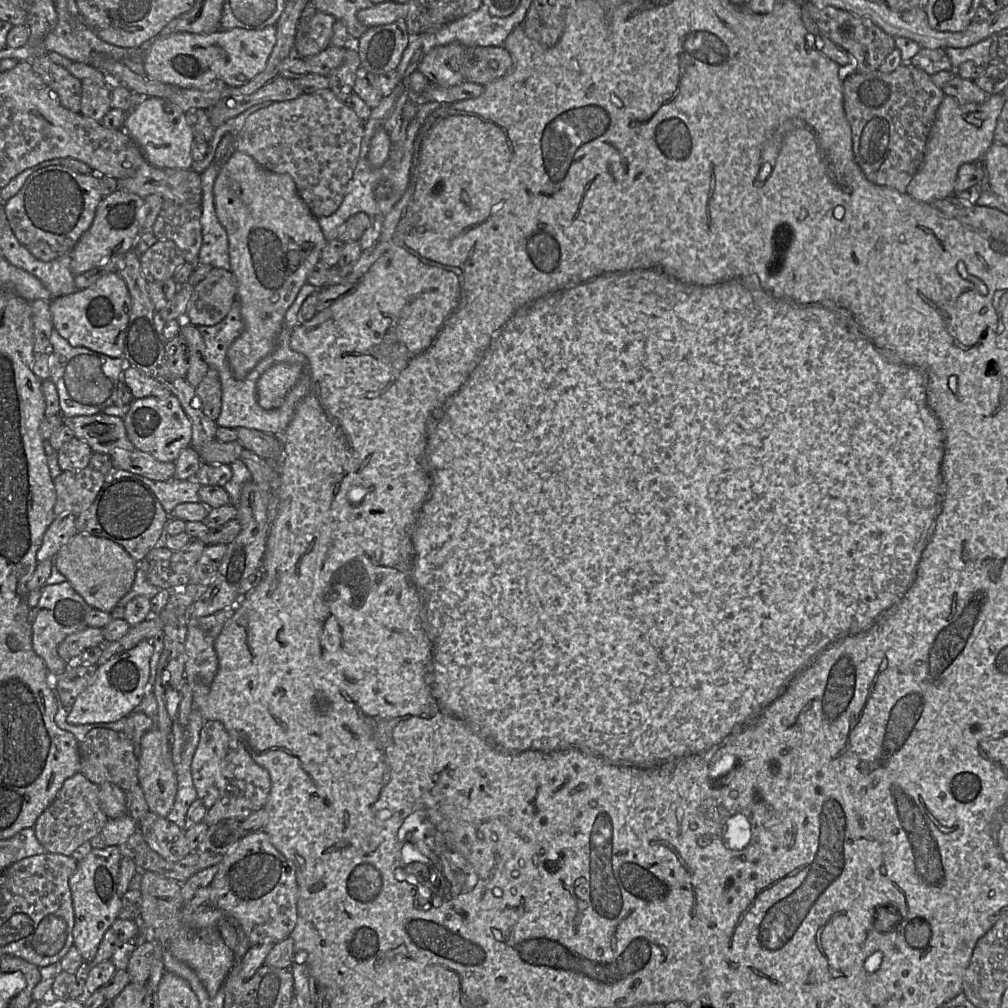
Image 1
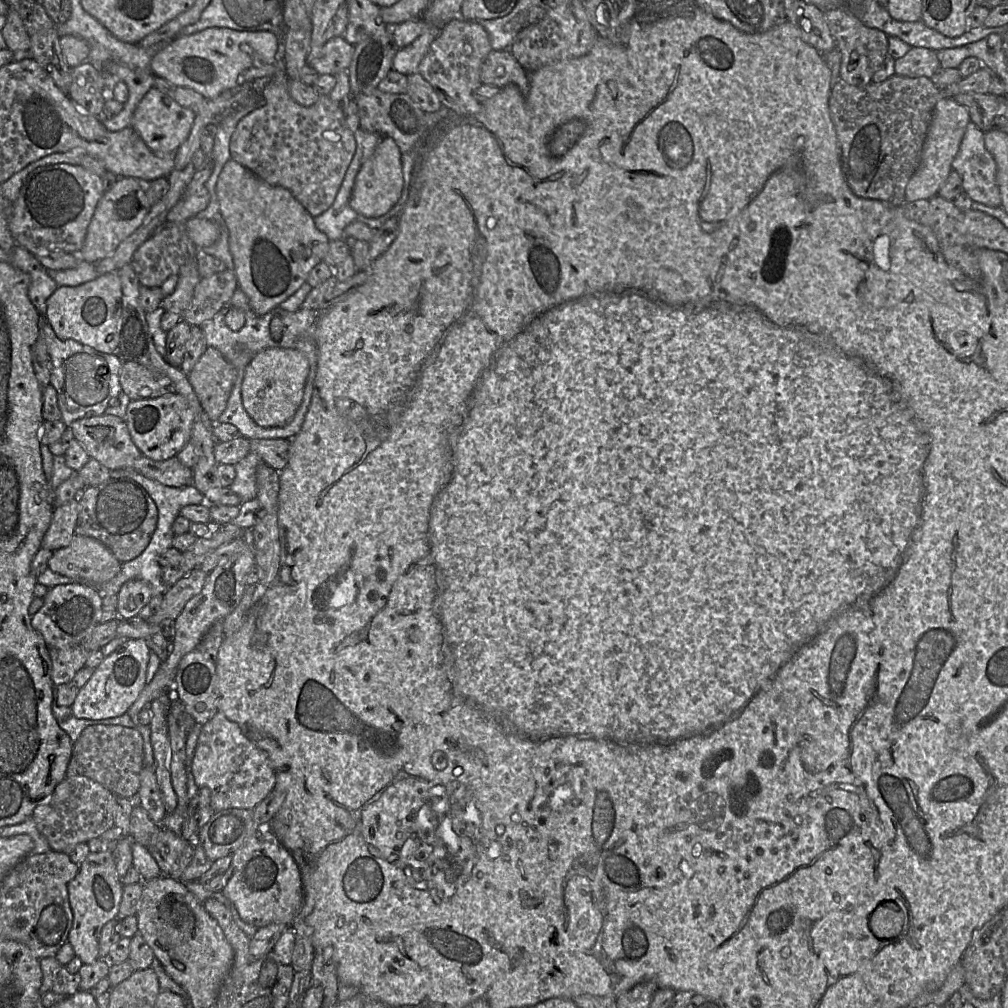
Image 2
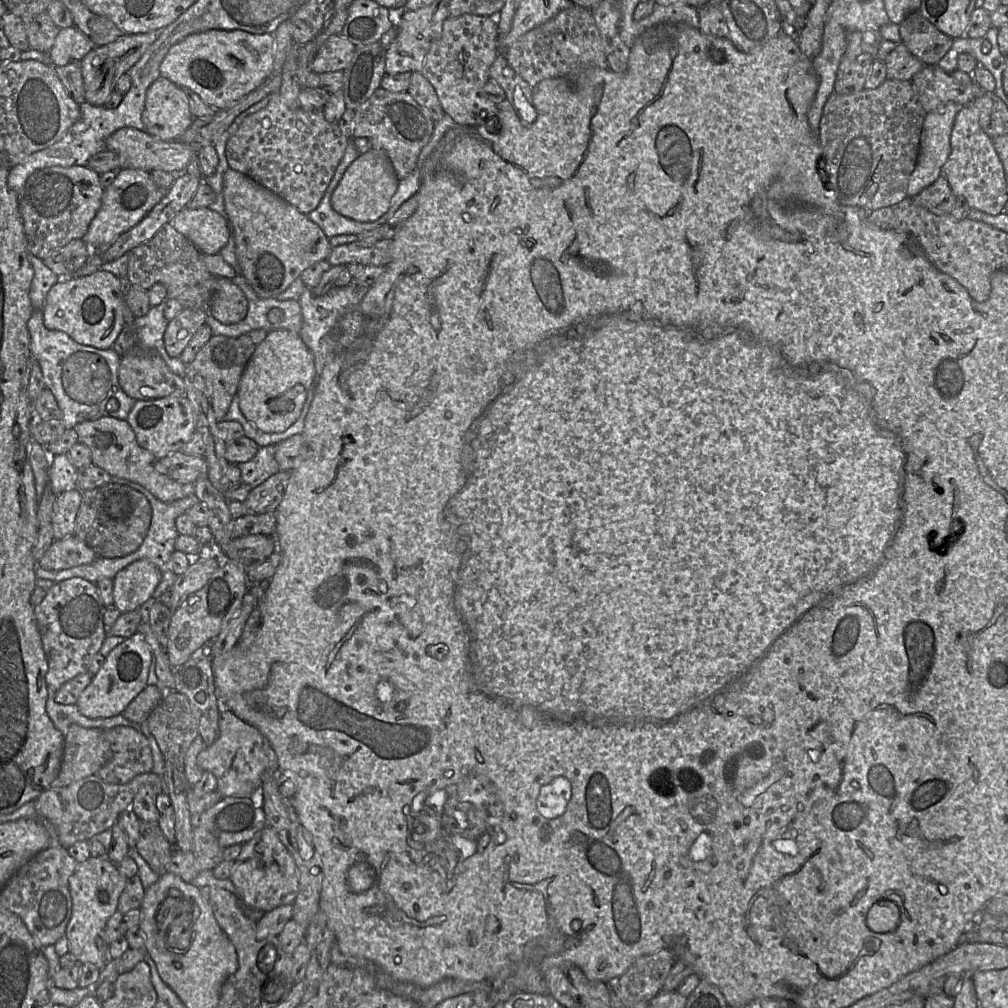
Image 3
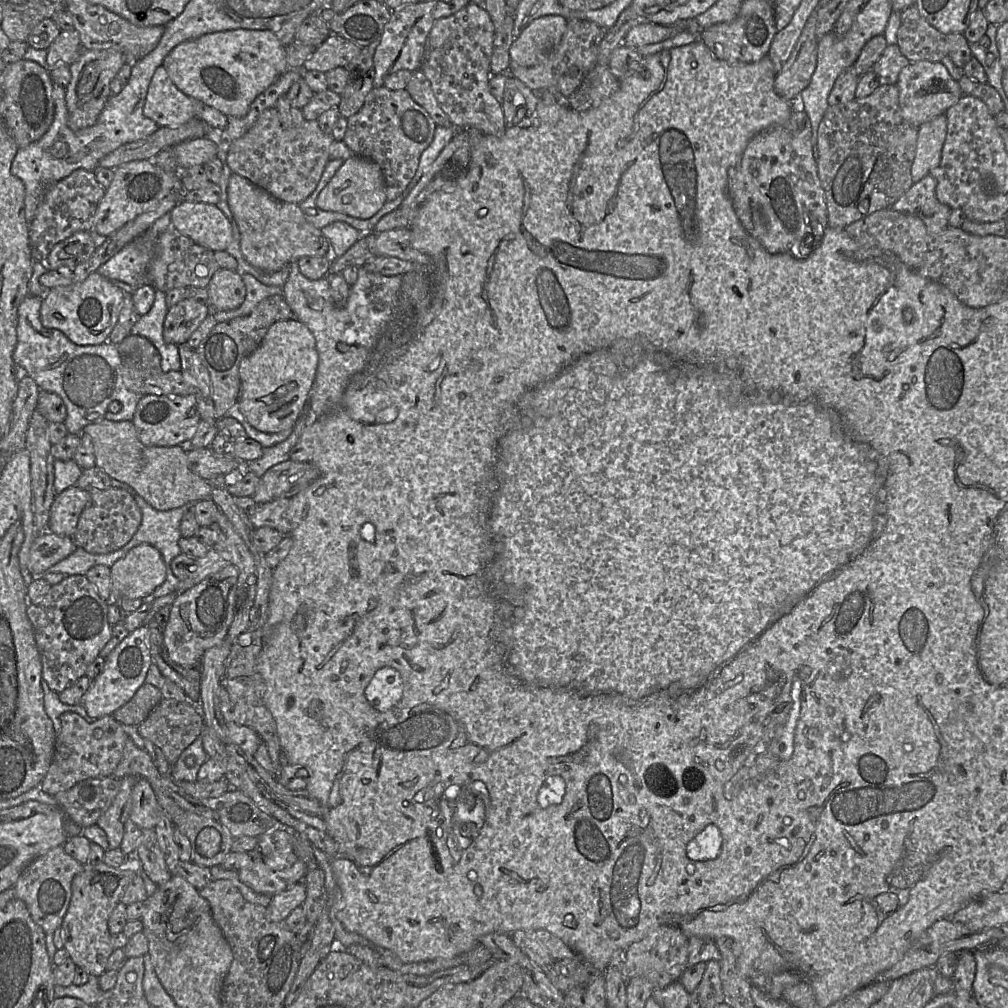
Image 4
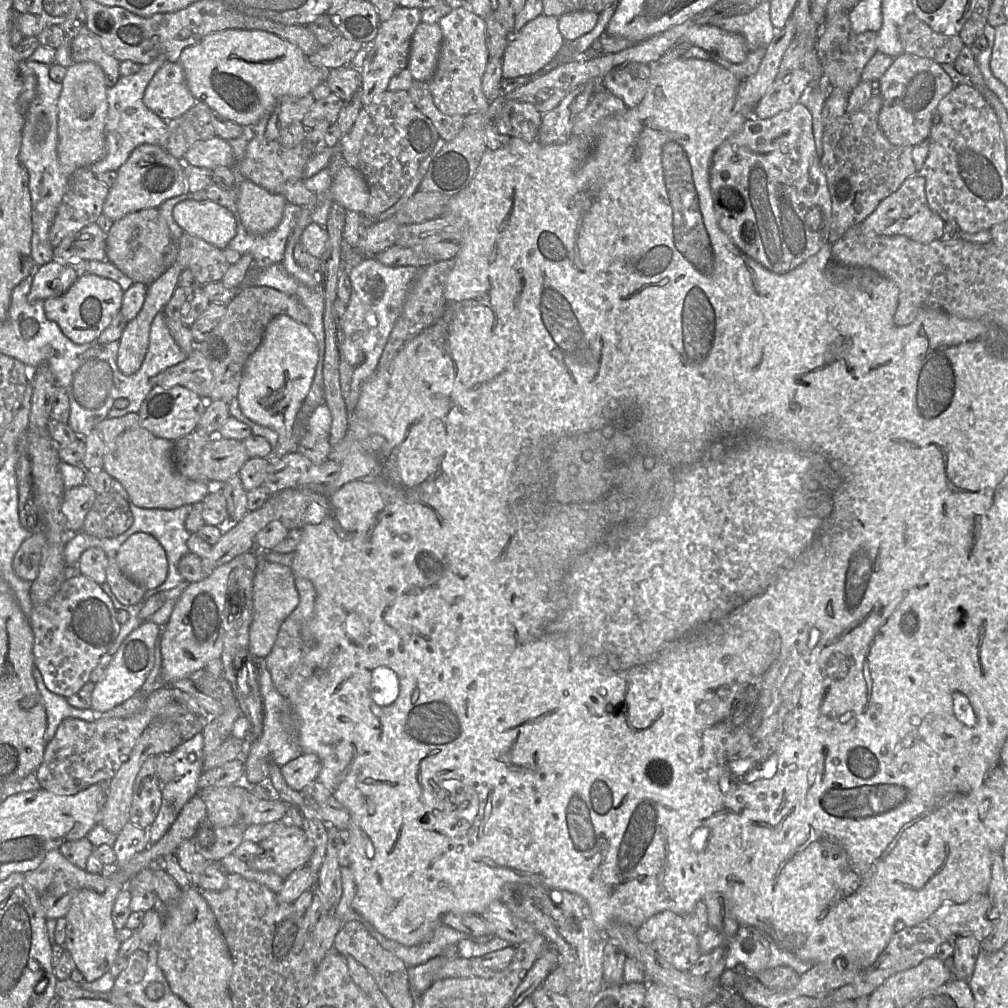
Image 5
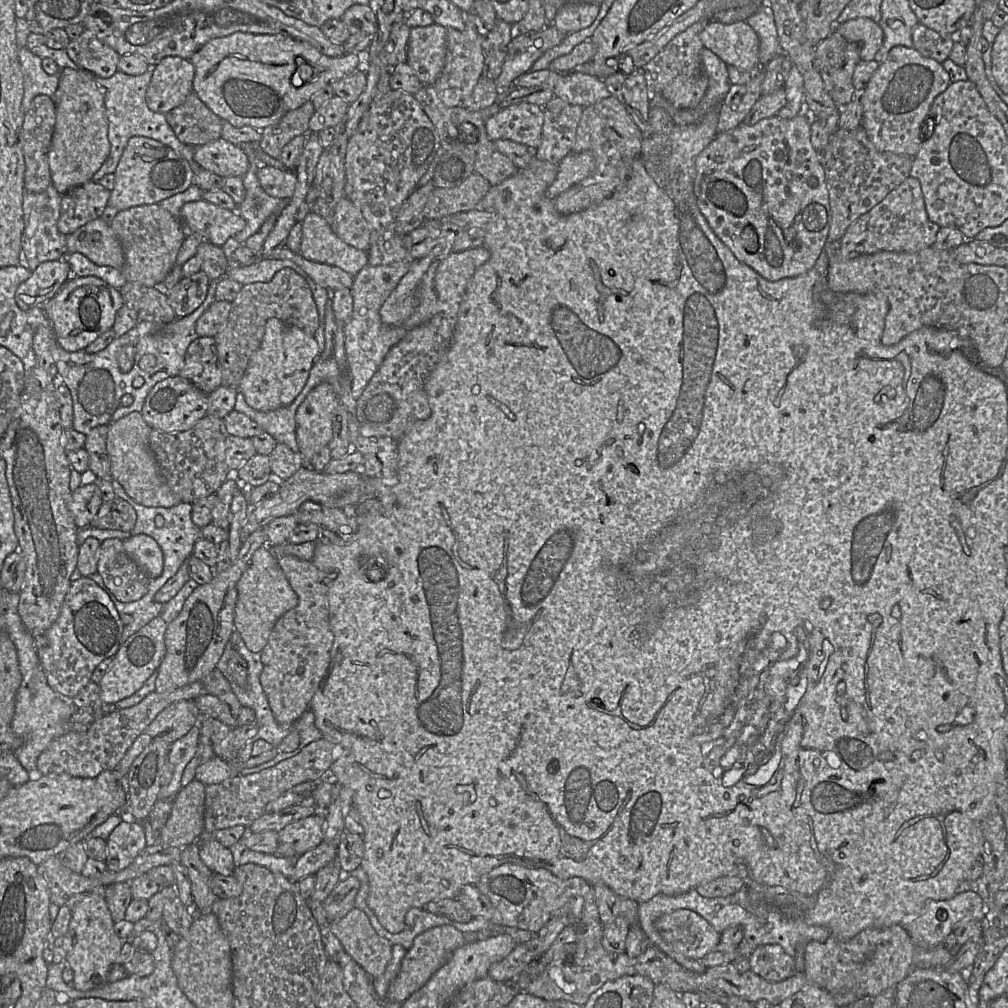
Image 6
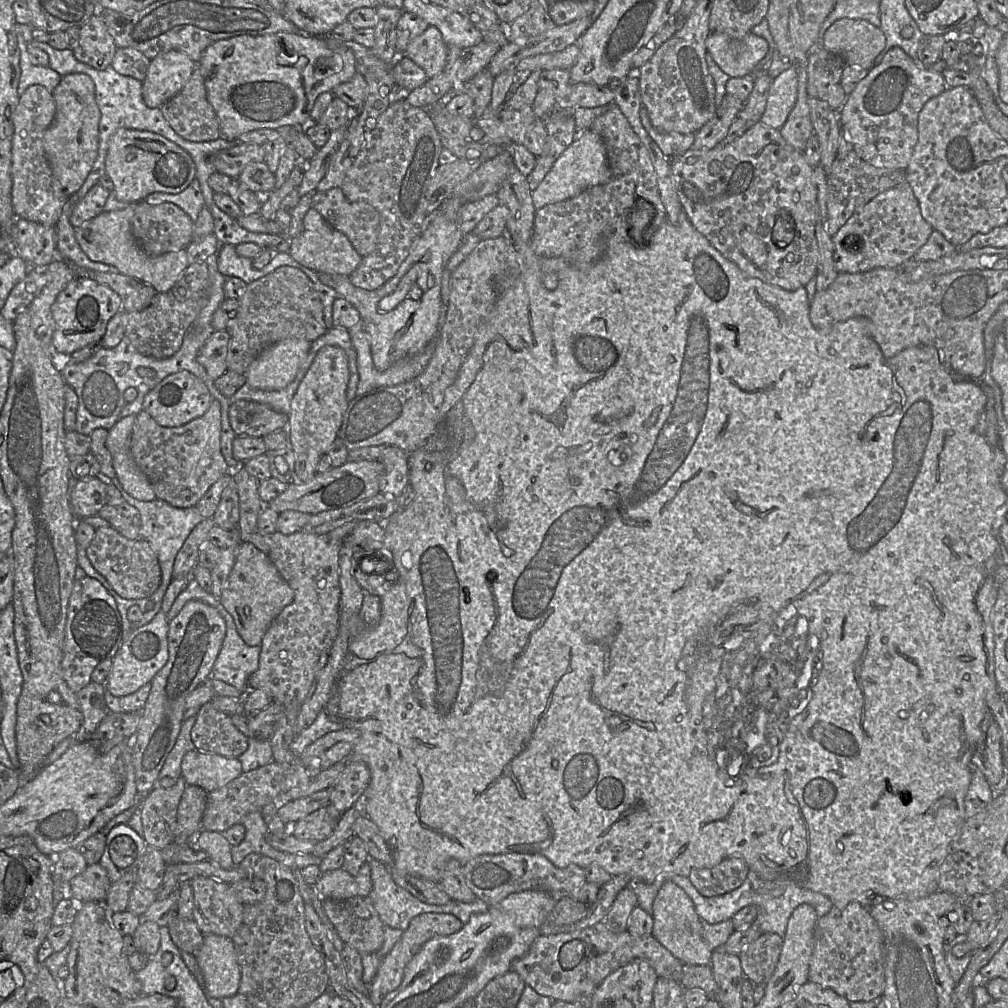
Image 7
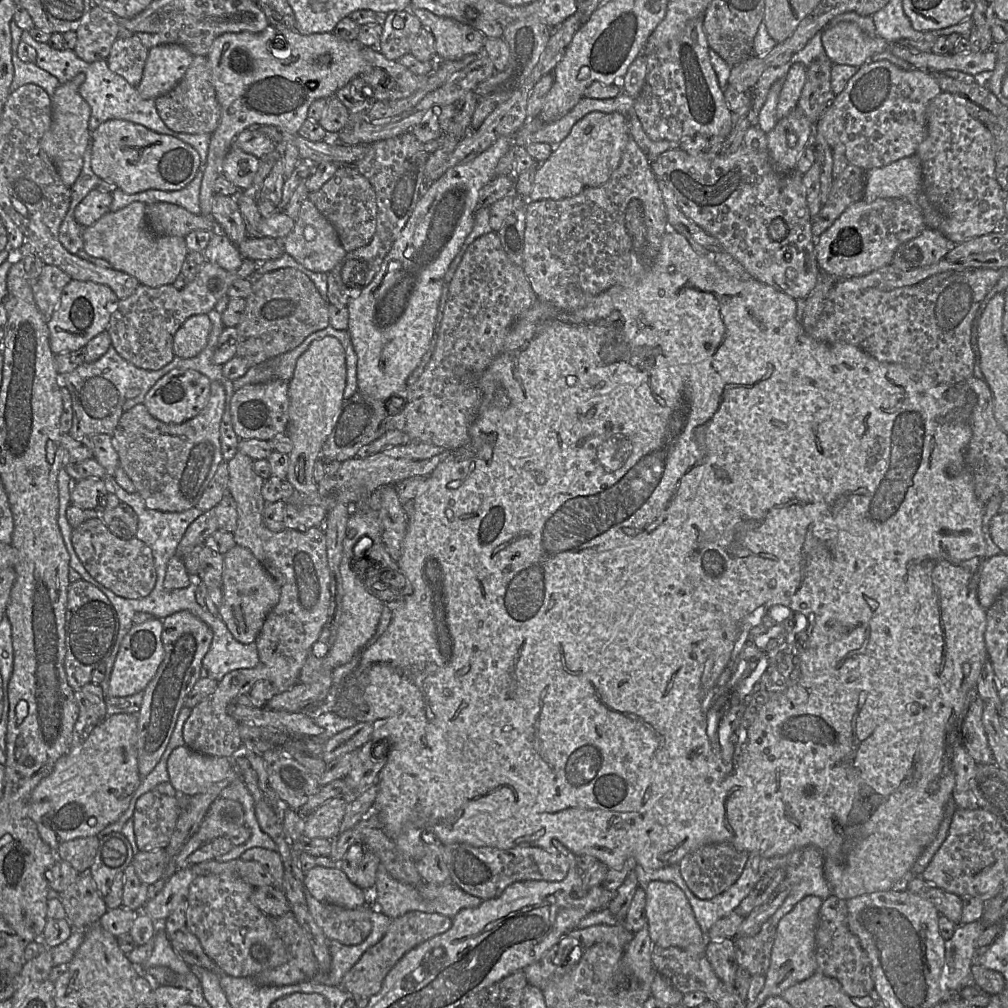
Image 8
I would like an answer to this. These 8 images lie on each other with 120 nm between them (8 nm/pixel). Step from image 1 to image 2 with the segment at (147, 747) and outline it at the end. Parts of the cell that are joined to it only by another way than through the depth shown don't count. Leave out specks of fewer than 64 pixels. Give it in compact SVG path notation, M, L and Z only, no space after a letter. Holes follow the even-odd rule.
M143 767L141 770L140 788L135 802L147 811L154 823L161 824L167 813L153 767Z

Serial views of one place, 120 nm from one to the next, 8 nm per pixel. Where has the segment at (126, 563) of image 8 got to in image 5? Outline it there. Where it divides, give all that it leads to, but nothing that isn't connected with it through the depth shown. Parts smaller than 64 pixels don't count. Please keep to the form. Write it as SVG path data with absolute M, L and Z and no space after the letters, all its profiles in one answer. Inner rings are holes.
M108 557L106 583L116 599L123 605L135 605L141 601L146 590L126 577L118 567L116 557Z

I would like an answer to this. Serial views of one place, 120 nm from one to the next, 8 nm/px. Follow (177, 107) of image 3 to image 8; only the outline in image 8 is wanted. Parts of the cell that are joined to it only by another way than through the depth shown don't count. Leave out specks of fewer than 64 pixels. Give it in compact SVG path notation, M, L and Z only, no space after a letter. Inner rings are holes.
M162 44L148 51L142 79L136 86L143 99L155 99L172 90L193 61L193 55L177 44Z

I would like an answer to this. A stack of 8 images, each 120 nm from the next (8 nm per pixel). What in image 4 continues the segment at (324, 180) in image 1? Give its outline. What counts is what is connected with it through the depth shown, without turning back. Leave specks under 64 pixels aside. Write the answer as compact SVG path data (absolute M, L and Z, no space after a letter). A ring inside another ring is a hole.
M272 107L265 109L250 129L230 144L226 162L233 173L248 179L276 199L299 205L316 189L325 166L330 161L329 149L334 141L331 134L325 134L320 129L318 120L305 120L296 128L283 127L277 108Z

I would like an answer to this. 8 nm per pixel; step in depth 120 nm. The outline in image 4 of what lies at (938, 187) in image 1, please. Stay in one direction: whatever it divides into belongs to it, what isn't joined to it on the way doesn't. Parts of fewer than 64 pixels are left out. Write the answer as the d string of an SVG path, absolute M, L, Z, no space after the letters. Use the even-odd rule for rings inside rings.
M945 114L920 125L916 140L916 154L911 167L913 183L929 175L930 171L939 165L946 134Z

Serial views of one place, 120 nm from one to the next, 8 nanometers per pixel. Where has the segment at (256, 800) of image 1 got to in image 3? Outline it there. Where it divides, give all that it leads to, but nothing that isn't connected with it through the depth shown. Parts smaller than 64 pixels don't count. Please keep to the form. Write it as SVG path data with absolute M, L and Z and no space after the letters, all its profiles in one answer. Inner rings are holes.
M229 710L221 711L219 735L211 745L205 746L199 752L196 763L202 771L215 776L216 791L222 797L256 797L260 792L264 774L278 771L277 755L267 738Z

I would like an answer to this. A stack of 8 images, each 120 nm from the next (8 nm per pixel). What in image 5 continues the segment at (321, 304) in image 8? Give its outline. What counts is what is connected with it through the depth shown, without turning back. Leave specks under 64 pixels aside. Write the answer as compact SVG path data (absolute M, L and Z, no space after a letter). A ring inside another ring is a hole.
M257 285L242 287L237 290L235 296L227 303L226 312L216 327L210 332L204 341L201 343L195 343L195 346L201 350L207 358L213 374L213 389L207 401L222 400L230 403L231 400L237 398L244 364L259 347L267 325L275 316L287 315L295 321L305 325L308 325L310 322L310 312L308 309L298 299L284 292L271 287Z

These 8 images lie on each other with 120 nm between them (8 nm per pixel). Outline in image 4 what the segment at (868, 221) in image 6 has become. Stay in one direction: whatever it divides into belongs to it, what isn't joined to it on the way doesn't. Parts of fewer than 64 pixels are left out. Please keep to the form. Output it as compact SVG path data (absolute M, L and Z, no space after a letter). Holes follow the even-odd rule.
M925 176L913 183L890 208L918 216L930 233L939 233L949 226L952 209L936 198L936 185L935 178Z

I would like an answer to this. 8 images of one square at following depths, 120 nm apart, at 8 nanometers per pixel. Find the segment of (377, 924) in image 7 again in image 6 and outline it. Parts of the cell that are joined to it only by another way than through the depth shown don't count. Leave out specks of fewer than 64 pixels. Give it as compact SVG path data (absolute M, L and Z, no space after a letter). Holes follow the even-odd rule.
M352 908L343 918L331 922L331 930L350 955L370 976L384 974L392 959L391 943L379 936L367 915Z

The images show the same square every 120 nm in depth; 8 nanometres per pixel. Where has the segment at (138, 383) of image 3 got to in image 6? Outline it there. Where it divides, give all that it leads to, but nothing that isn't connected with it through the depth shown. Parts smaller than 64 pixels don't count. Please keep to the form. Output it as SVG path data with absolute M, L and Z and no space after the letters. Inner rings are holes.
M198 337L189 345L179 375L207 395L222 385L214 337Z

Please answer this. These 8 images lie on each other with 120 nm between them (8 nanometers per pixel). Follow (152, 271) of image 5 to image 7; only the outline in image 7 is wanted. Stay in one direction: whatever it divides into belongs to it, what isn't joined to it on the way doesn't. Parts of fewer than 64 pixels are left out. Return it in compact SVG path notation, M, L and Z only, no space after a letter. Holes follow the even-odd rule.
M141 201L134 204L131 231L135 241L146 254L158 256L167 252L186 249L188 244L194 240L194 222L174 203L149 204Z

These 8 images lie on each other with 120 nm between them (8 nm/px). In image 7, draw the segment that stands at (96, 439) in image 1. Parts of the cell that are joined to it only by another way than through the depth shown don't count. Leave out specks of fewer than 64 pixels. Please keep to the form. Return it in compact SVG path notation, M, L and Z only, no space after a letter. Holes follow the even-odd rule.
M136 415L119 419L108 430L106 447L112 457L116 478L122 488L133 498L140 501L153 501L155 492L140 468L135 463L131 450L131 435Z

